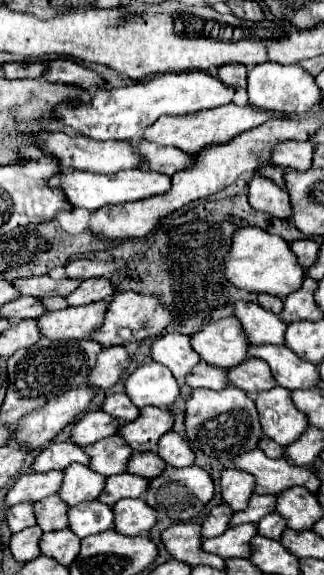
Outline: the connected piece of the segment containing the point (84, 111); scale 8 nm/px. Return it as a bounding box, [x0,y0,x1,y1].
[53,72,233,140]

